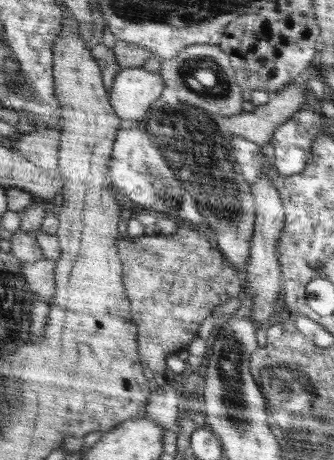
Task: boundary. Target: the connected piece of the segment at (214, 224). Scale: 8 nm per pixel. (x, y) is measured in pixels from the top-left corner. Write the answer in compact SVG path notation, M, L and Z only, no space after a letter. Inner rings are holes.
M301 80L282 87L281 90L272 94L265 105L255 107L253 112L243 111L239 115L231 117L199 111L189 105L183 105L183 109L177 109L173 105L169 111L159 109L159 149L161 149L167 165L175 171L175 175L179 175L183 189L189 191L193 195L193 199L199 203L199 211L209 225L209 229L215 233L214 237L217 237L215 246L222 251L223 255L227 256L231 263L234 263L235 267L239 268L239 271L244 271L244 275L246 265L250 261L250 243L251 238L254 237L254 222L257 221L257 205L254 203L250 184L242 175L242 168L235 158L232 137L241 136L258 146L264 146L273 139L275 130L283 122L291 119L291 116L295 115L295 112L299 111L304 103L310 102L313 102L313 98L305 92L305 82Z

